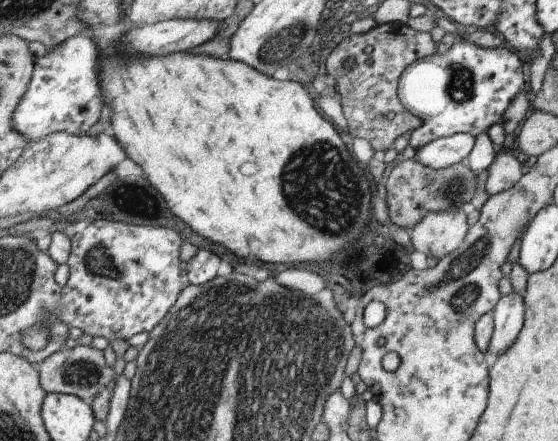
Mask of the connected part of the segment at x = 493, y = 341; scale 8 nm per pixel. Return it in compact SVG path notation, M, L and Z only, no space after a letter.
M513 290L500 297L497 304L489 312L492 316L493 326L486 352L501 354L507 350L513 340L517 338L517 332L521 330L524 317L523 295L518 295Z

